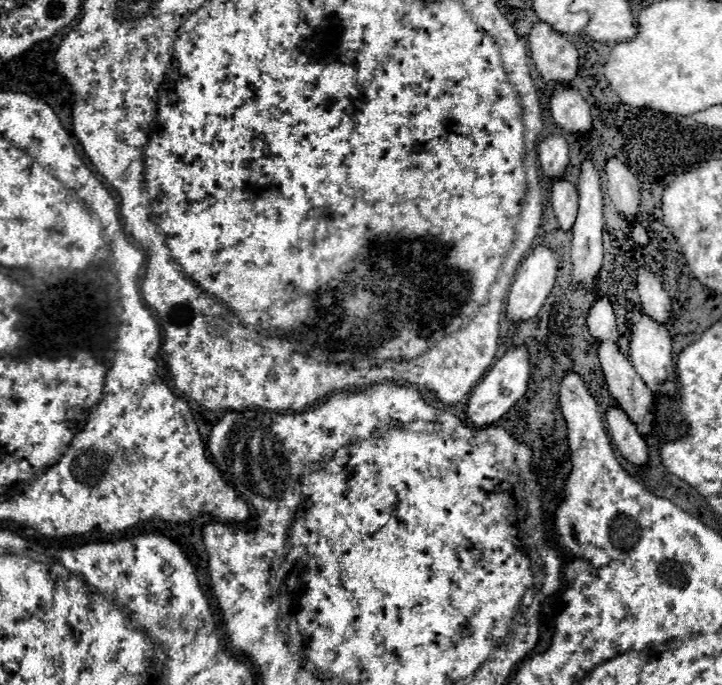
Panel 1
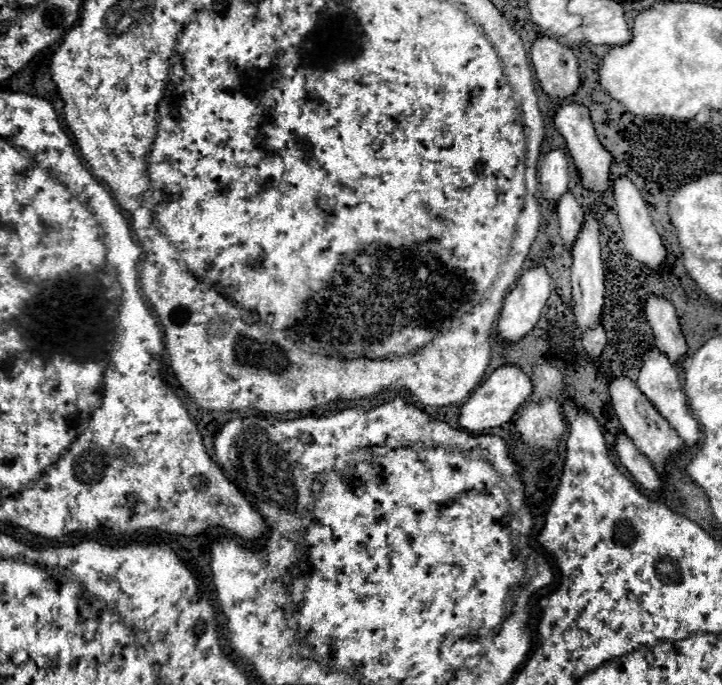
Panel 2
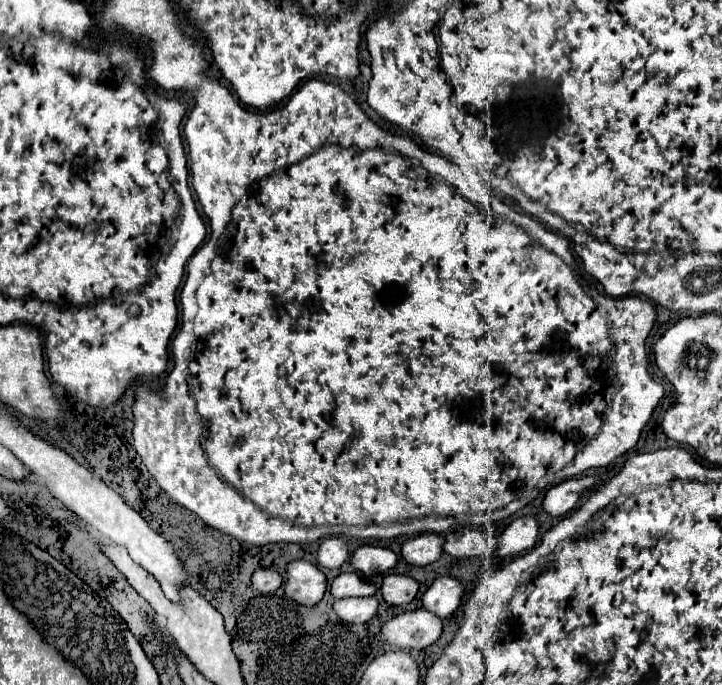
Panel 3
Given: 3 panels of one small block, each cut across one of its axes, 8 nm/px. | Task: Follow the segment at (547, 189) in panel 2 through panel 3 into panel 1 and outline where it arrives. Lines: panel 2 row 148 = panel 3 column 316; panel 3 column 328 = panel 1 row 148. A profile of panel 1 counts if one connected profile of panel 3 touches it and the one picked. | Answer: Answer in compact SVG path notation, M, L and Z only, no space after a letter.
M548 134L538 144L538 158L542 174L550 180L556 176L566 176L568 166L568 142L564 134Z

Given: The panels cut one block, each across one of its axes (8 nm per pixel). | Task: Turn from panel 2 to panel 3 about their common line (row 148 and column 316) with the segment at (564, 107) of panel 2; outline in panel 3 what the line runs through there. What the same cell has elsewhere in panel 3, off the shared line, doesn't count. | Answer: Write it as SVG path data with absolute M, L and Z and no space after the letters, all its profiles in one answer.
M294 560L286 566L284 592L300 606L316 606L326 592L326 576L306 560Z

